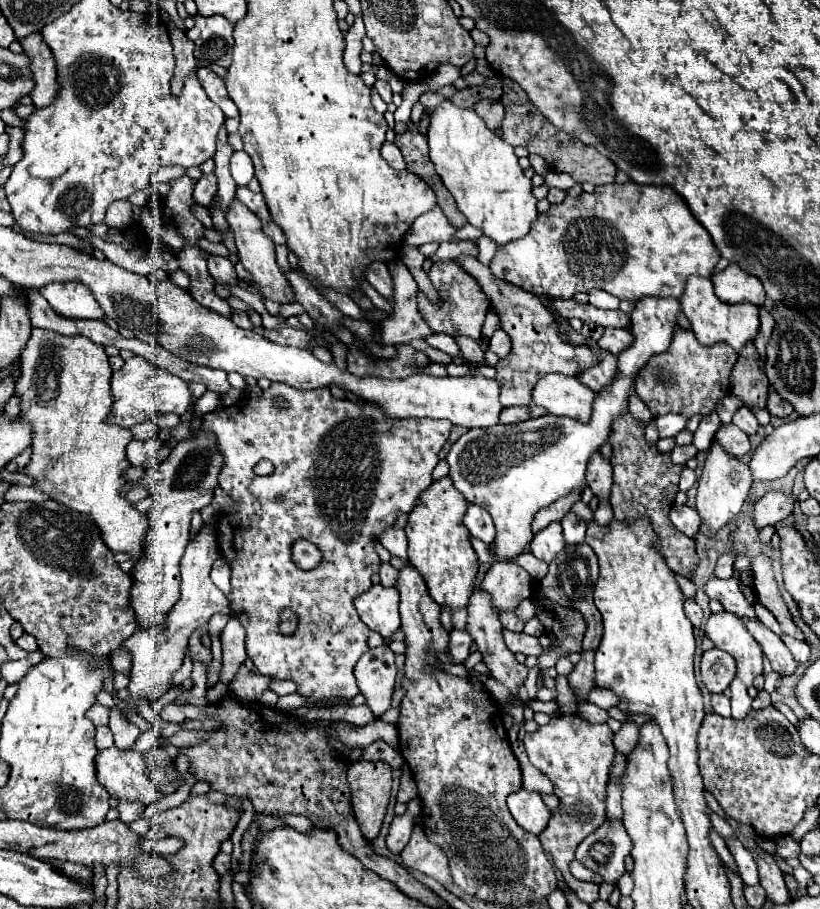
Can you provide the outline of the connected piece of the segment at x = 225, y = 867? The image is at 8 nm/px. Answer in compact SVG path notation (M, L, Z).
M218 853L216 859L212 861L212 867L214 867L214 871L216 871L218 875L224 875L224 873L230 871L230 867L232 867L230 855L226 855L226 853Z

